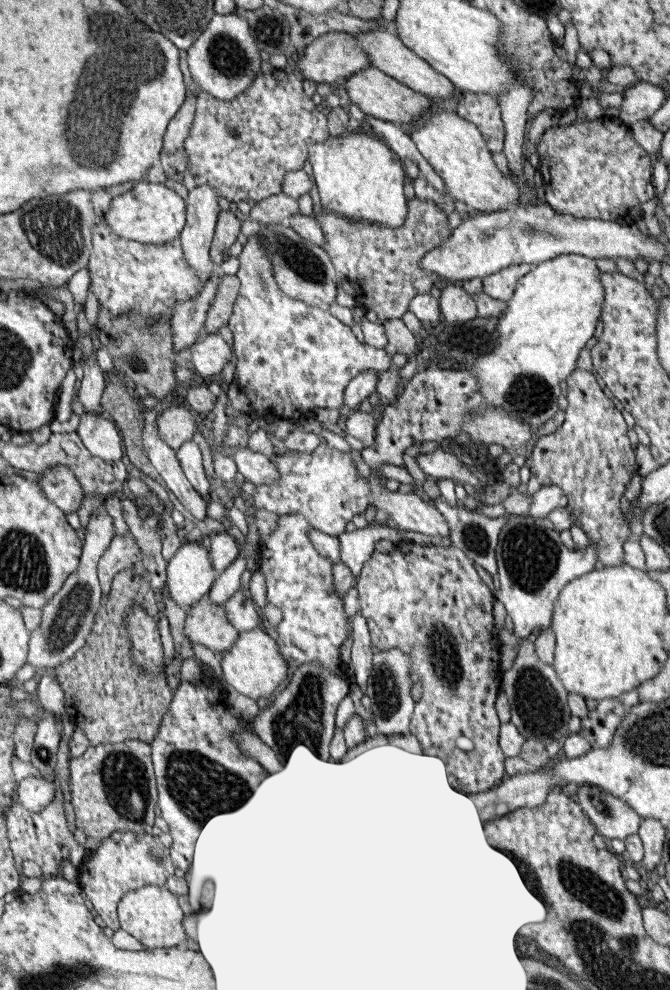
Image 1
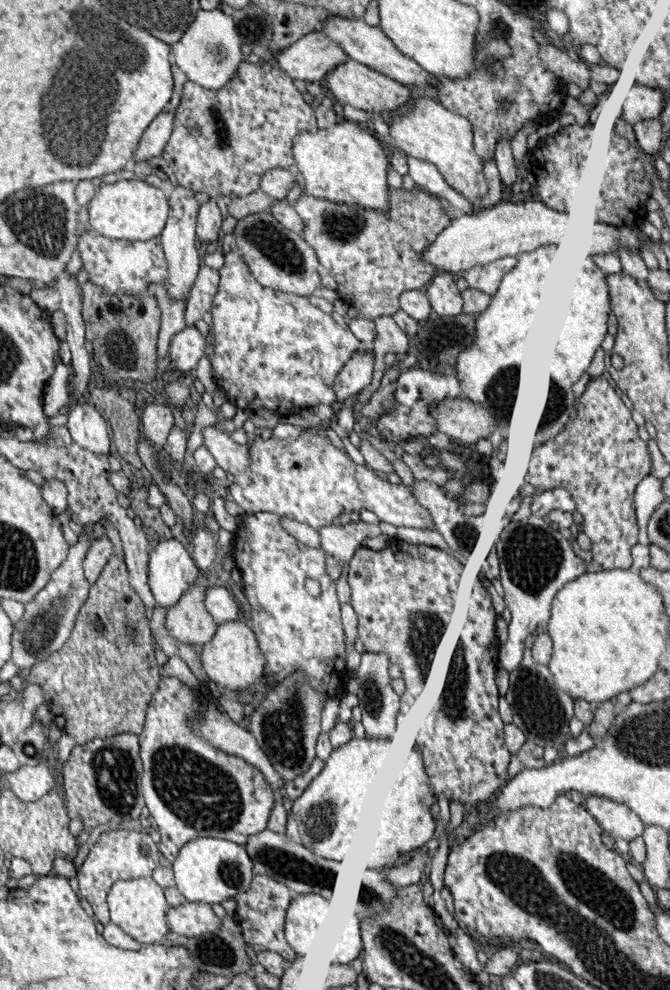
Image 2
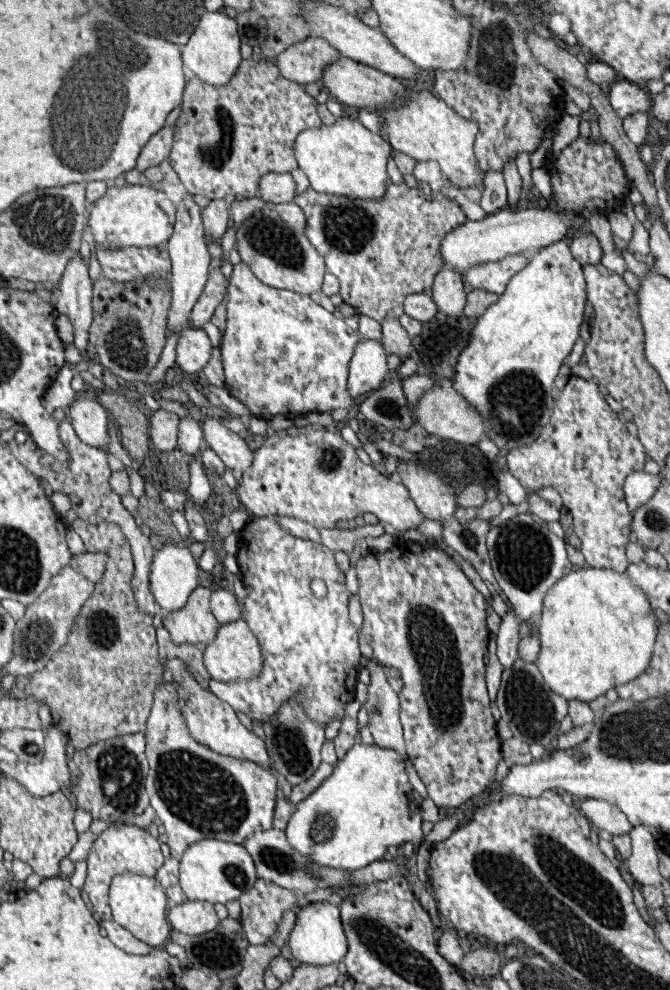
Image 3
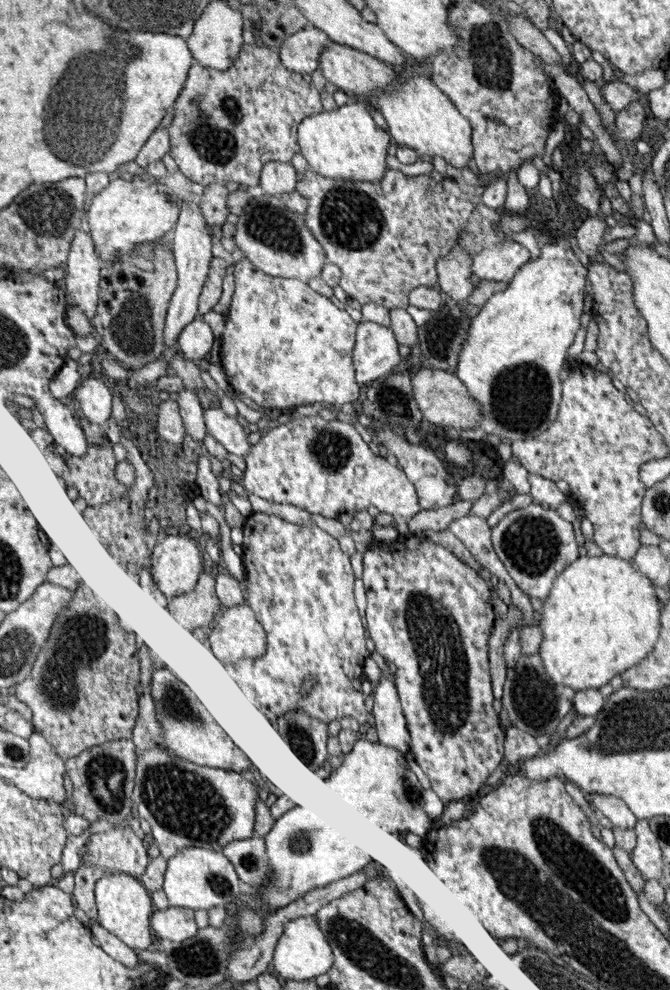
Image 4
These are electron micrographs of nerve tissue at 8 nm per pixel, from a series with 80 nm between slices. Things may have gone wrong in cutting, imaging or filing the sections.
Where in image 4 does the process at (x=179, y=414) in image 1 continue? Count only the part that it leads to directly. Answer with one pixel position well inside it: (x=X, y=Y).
(x=172, y=430)

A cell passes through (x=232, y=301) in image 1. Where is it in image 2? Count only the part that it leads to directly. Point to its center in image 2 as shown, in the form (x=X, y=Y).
(x=207, y=286)

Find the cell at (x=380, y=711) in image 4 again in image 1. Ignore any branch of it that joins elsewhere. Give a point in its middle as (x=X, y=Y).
(x=389, y=684)

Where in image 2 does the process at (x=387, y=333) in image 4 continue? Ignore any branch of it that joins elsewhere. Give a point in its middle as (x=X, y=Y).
(x=357, y=376)

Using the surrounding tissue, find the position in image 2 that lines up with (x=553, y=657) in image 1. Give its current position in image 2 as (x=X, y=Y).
(x=557, y=658)

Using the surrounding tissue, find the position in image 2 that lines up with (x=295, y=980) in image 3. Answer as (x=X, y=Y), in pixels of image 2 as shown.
(x=284, y=976)

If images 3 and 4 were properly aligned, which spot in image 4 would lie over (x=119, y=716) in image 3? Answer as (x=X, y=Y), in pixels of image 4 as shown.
(x=109, y=726)

